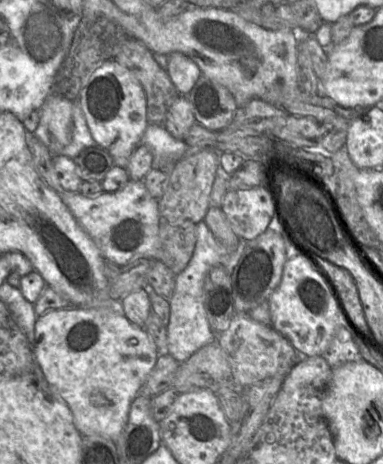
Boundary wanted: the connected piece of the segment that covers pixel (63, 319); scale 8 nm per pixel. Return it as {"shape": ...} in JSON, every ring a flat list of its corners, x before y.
{"shape":[[62,308,37,317,33,356,46,382,69,408,75,428,82,436,98,435,117,445,128,421,130,405,138,395,159,357,144,328,131,323,120,309]]}

